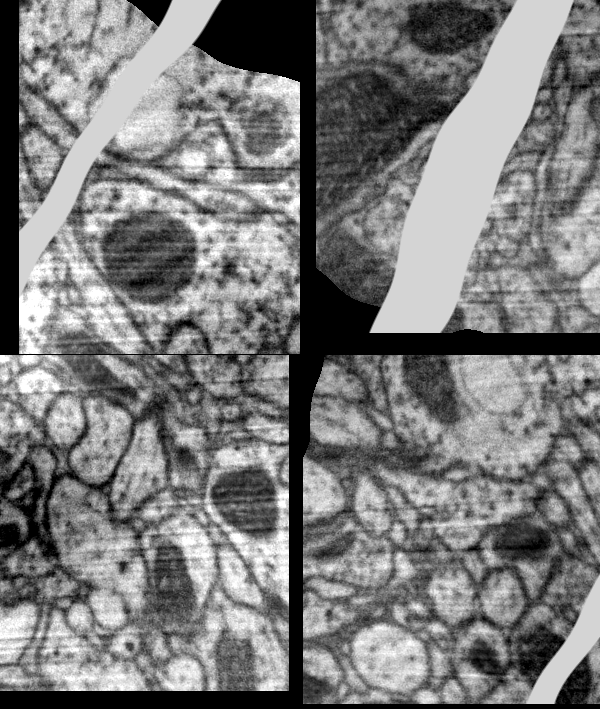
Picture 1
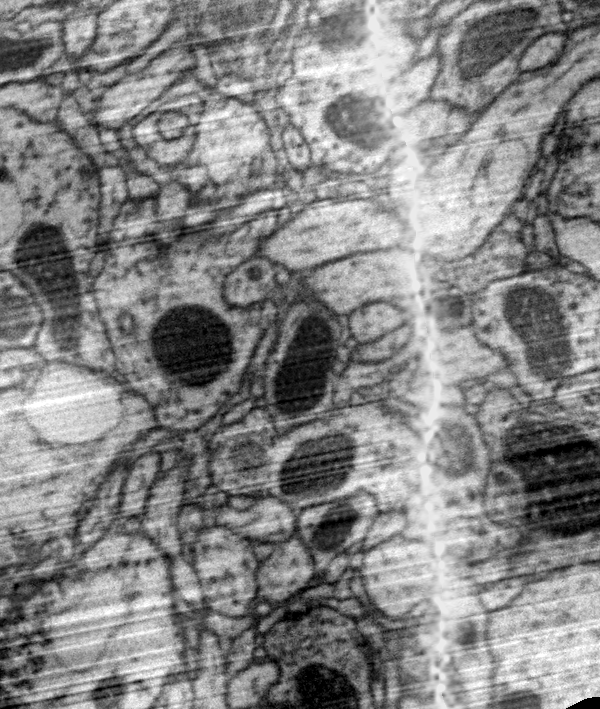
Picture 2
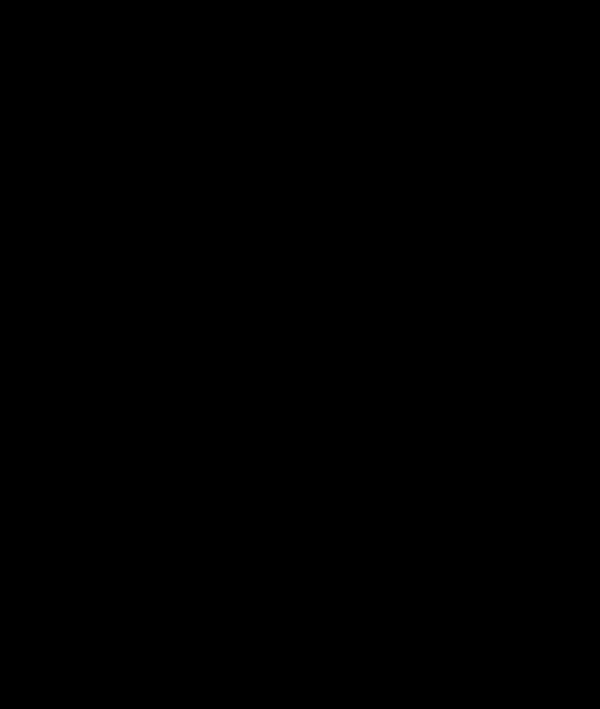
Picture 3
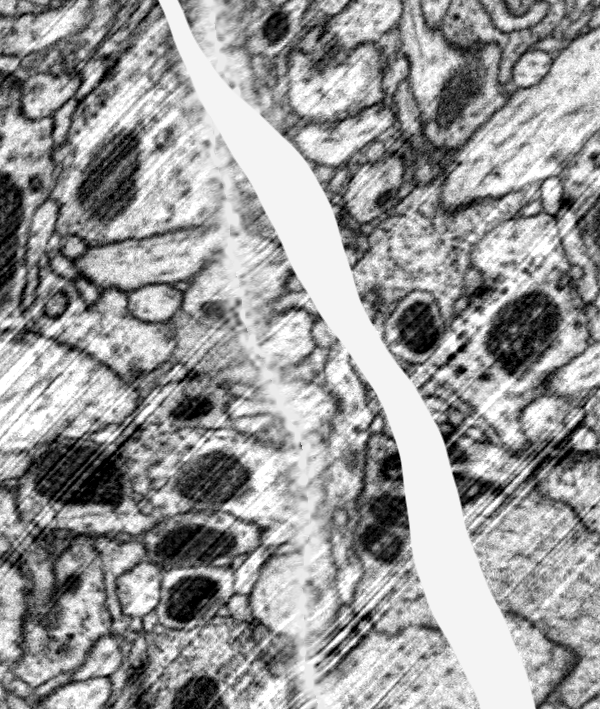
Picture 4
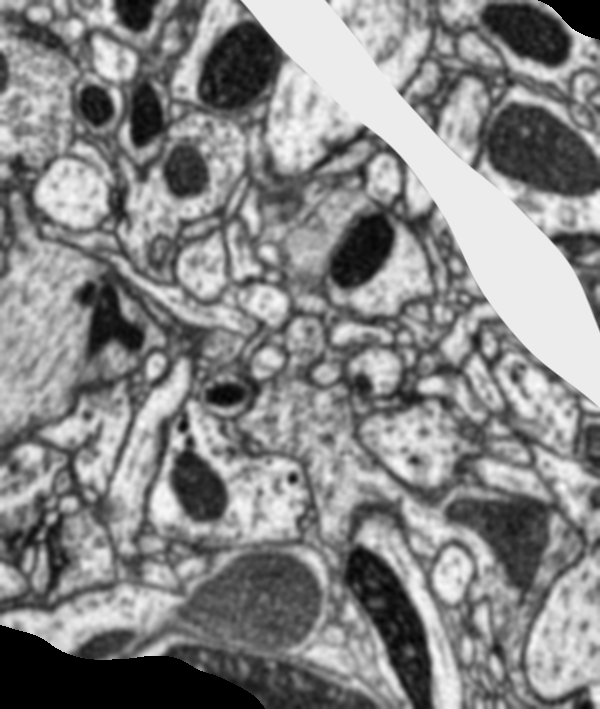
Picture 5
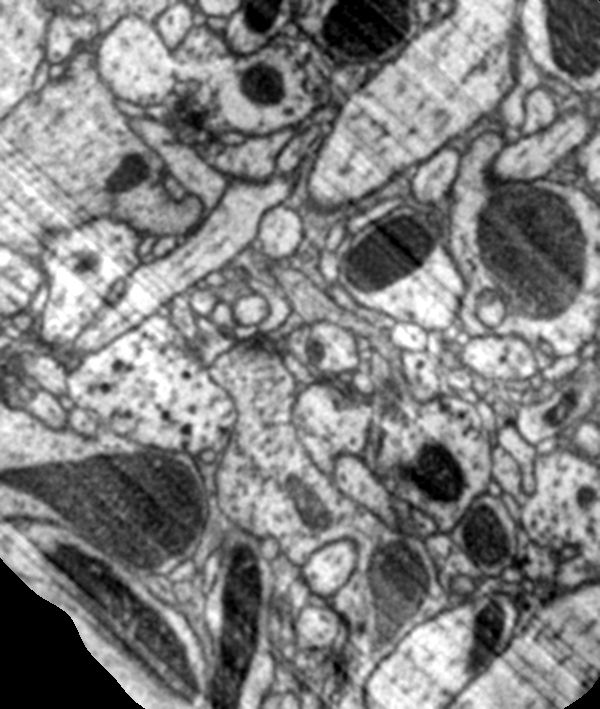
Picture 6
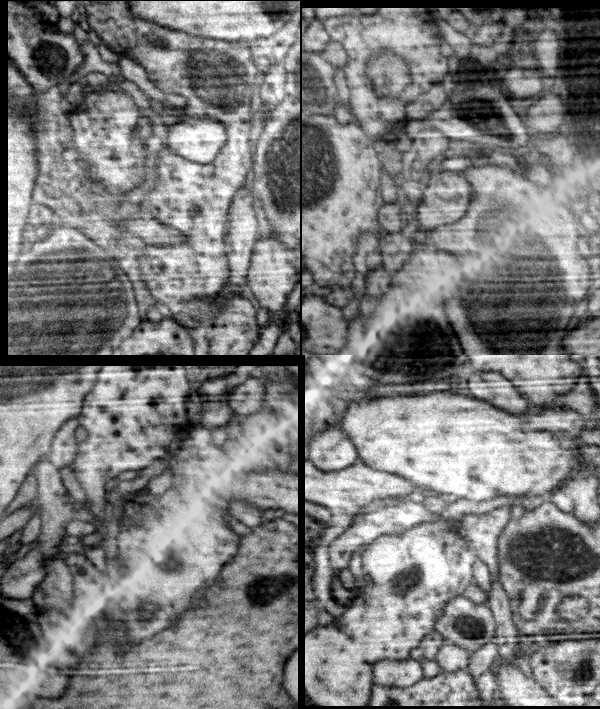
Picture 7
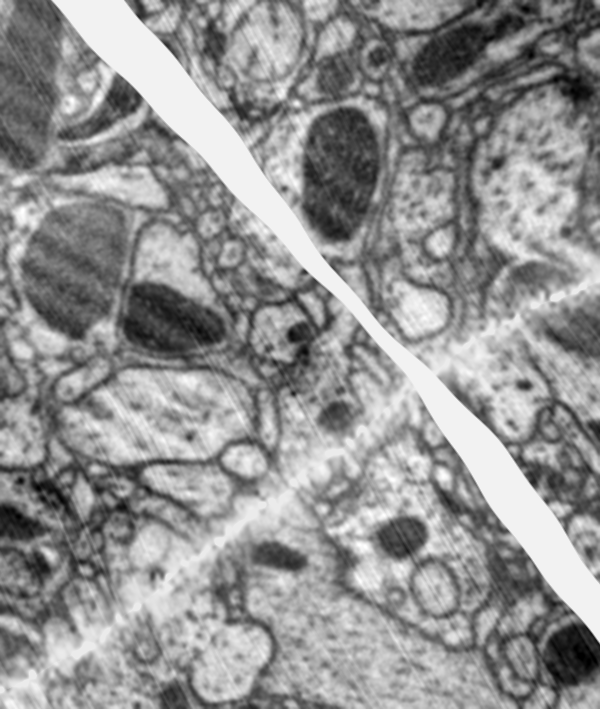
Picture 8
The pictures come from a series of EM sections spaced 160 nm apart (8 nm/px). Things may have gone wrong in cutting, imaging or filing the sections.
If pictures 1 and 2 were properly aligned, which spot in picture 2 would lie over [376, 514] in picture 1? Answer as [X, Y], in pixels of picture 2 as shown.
[284, 653]

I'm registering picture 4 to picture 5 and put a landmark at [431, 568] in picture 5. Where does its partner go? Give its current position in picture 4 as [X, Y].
[516, 92]

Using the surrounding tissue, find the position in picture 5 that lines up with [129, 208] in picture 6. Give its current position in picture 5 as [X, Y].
[125, 317]

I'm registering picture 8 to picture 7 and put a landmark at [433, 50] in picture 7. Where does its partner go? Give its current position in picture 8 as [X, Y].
[230, 12]

